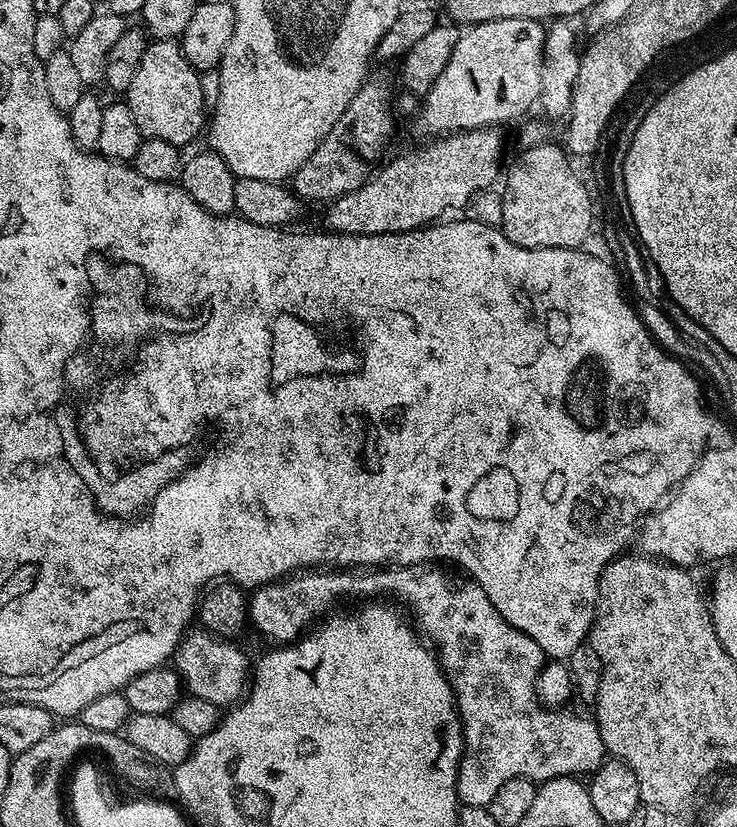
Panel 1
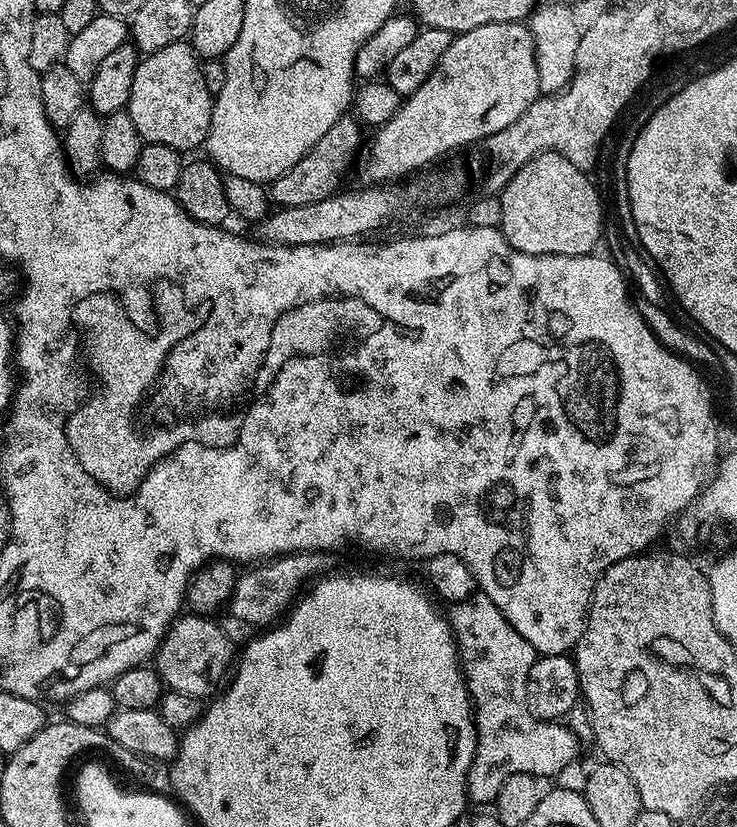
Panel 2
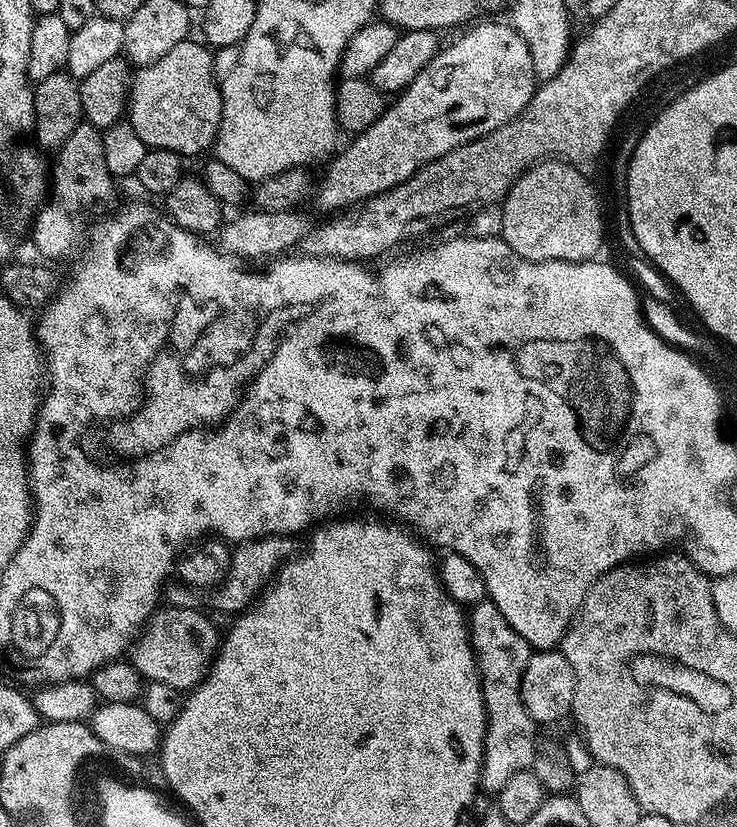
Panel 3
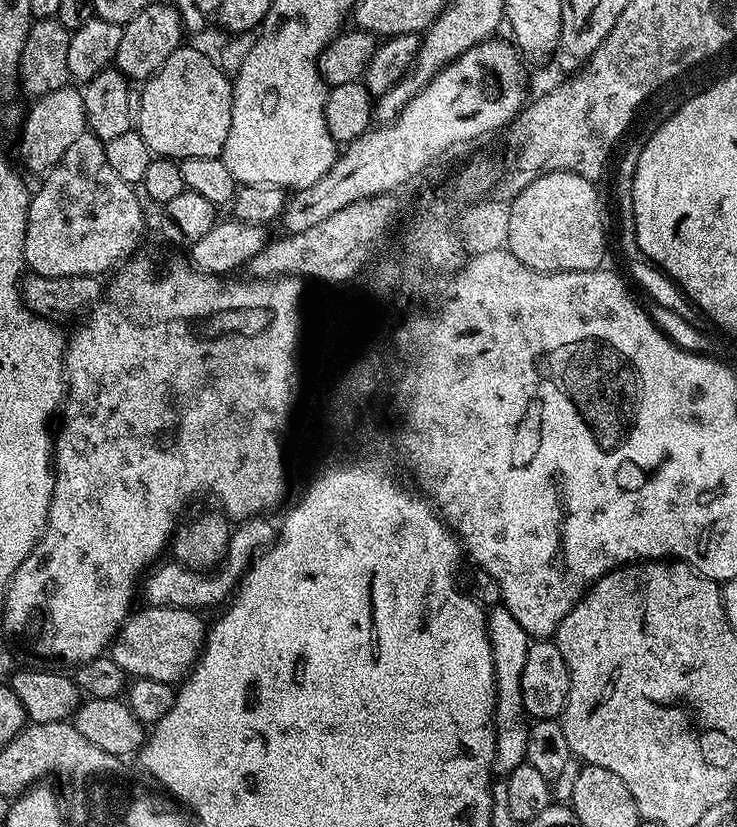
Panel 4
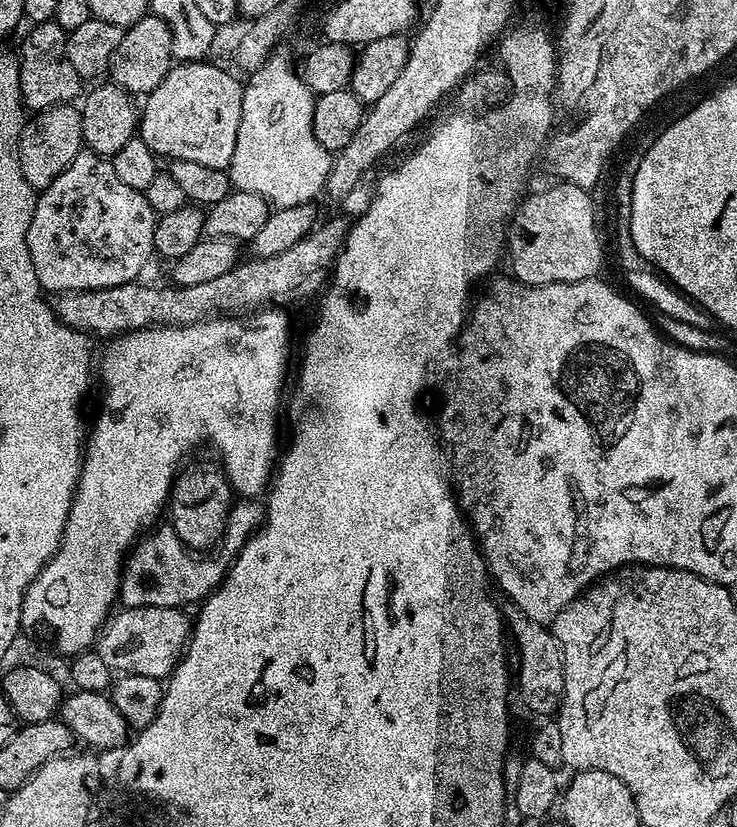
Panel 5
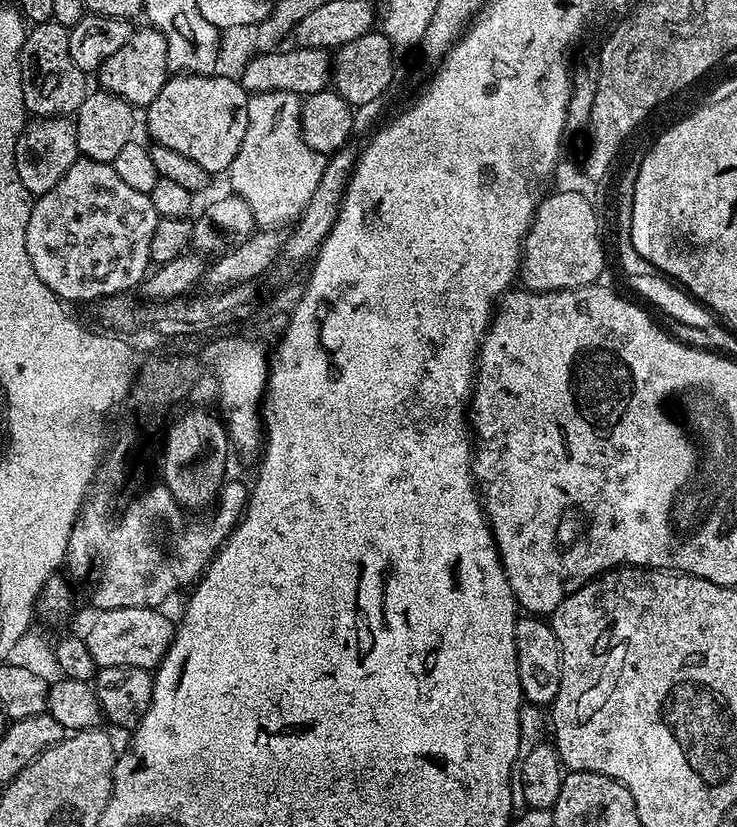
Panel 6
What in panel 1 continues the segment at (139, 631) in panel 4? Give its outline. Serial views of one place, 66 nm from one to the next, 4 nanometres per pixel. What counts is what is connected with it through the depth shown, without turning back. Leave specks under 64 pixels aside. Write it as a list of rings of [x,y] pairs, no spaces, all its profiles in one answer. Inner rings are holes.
[[[189,630],[180,639],[174,657],[176,673],[180,675],[187,695],[206,698],[206,702],[214,702],[218,706],[235,705],[245,695],[250,660],[248,664],[243,650],[231,639],[213,636],[207,630],[199,631]]]

